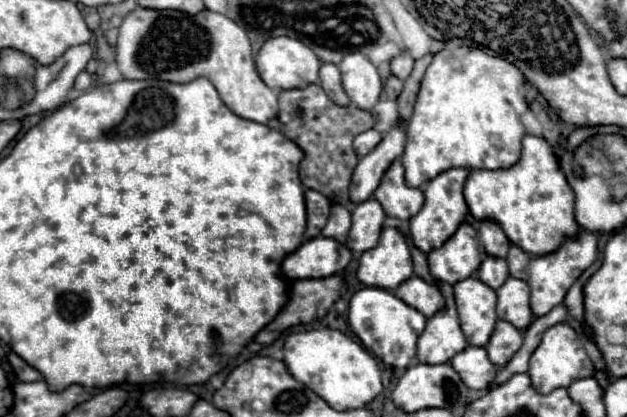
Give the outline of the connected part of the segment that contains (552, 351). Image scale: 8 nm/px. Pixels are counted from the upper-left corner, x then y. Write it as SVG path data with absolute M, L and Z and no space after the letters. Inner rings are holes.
M558 322L552 328L548 328L542 336L540 346L534 350L534 354L530 358L528 376L532 380L532 386L536 390L540 390L540 394L548 394L556 388L568 388L574 380L592 378L596 374L596 370L584 350L584 342L586 342L586 338L578 330L574 330L568 322Z

